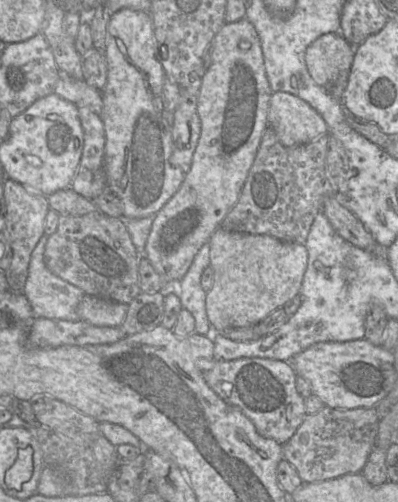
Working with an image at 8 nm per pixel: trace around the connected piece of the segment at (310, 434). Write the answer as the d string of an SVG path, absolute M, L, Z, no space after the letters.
M324 406L316 414L307 414L291 439L282 445L283 458L296 469L303 483L361 473L376 446L379 420L375 407L337 409Z

